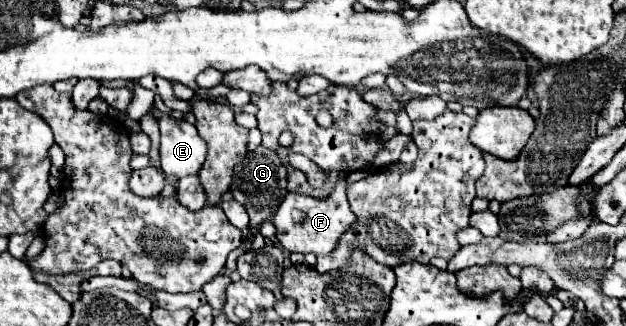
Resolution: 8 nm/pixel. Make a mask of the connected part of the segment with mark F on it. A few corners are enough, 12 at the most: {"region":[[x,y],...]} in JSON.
{"region":[[346,180],[324,200],[290,192],[272,222],[284,250],[332,254],[356,222]]}

